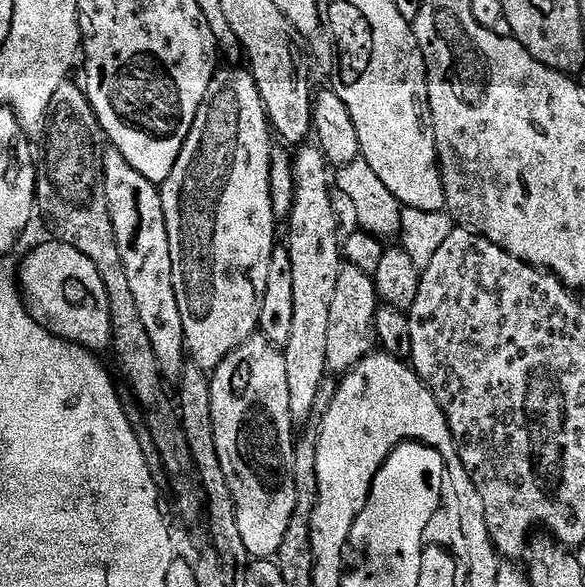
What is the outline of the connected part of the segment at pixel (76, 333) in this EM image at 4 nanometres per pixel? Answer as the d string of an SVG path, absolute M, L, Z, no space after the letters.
M49 243L32 249L22 264L22 272L20 268L20 291L24 303L30 315L46 327L50 335L102 354L112 344L110 303L108 290L104 290L104 278L100 278L100 270L96 270L80 250L67 244Z

